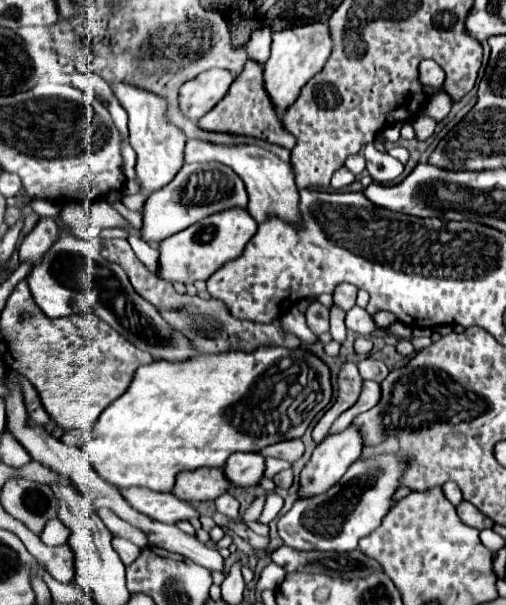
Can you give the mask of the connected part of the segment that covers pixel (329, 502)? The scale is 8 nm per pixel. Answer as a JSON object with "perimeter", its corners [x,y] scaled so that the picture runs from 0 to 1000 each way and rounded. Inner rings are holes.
{"perimeter":[[[747,752],[723,762],[704,762],[692,769],[684,785],[652,805],[644,815],[617,825],[593,825],[581,838],[553,855],[549,884],[561,901],[589,911],[696,911],[708,904],[708,891],[735,881],[755,855],[775,838],[775,815],[791,805],[791,785],[802,775],[802,762],[779,752]]]}

